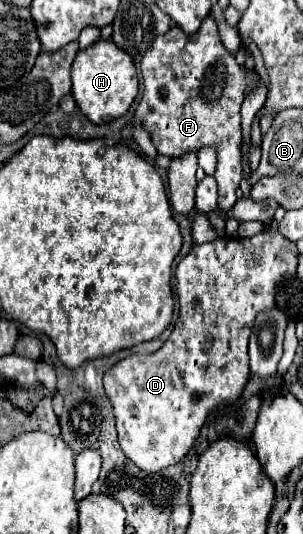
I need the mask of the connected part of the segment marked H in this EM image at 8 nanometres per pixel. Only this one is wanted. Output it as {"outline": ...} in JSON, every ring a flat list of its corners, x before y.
{"outline":[[98,39,88,49,78,51,72,63,72,97,92,123,106,123,122,117,138,95,138,73,132,57,112,41]]}

